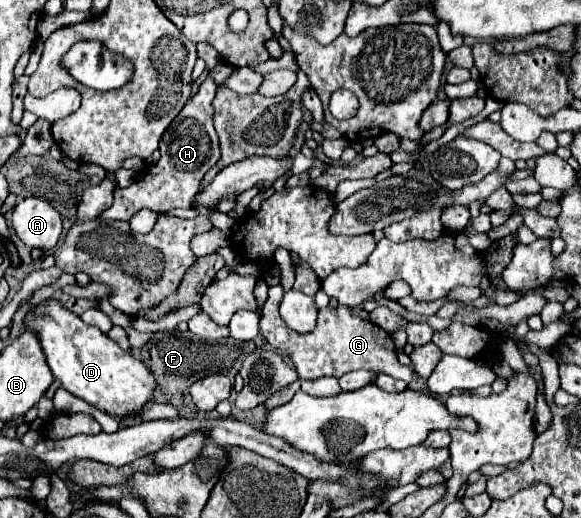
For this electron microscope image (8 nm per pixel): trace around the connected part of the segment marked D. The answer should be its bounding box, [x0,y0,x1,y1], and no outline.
[25,299,157,419]

